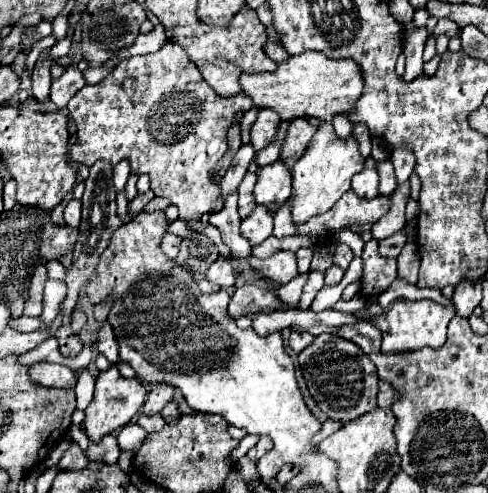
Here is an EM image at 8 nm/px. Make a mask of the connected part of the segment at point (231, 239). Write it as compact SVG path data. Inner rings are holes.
M233 191L233 193L229 193L229 195L225 197L223 209L221 209L219 213L211 215L211 217L209 217L209 223L221 231L223 241L225 241L227 247L233 251L233 255L235 255L235 259L231 261L233 267L235 267L243 277L247 277L247 279L249 279L249 277L261 279L259 273L253 273L253 269L247 265L247 257L251 257L251 253L249 253L249 251L251 251L251 243L241 235L241 229L239 229L241 217L239 217L239 213L237 213L237 191Z

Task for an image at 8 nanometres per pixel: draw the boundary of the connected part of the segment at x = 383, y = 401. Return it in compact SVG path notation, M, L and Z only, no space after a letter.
M380 381L377 394L378 407L391 407L395 401L399 401L399 391L395 391L393 385Z

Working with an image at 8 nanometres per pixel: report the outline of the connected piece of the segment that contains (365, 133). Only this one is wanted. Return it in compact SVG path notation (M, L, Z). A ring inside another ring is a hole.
M364 123L354 125L353 135L359 143L359 151L364 158L371 156L372 136Z

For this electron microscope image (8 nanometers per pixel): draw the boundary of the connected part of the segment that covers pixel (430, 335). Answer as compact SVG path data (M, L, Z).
M397 299L389 303L389 307L381 315L365 317L365 319L369 319L369 323L375 323L375 327L381 329L381 335L383 335L381 349L383 353L389 355L389 353L407 353L407 351L415 351L423 347L439 349L447 341L447 325L455 315L457 315L457 309L453 305L445 307L429 299L421 299L421 301Z

